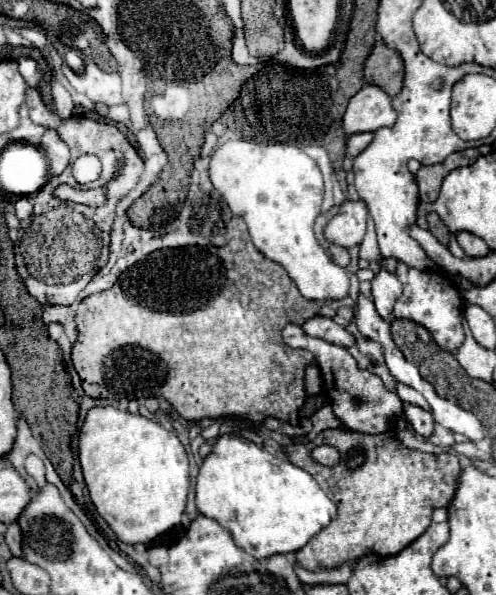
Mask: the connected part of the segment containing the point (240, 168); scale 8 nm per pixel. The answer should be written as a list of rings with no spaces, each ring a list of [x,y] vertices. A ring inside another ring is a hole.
[[[225,141],[219,145],[209,161],[209,175],[213,187],[223,195],[233,215],[239,215],[245,219],[249,227],[249,235],[255,243],[255,247],[271,261],[277,261],[285,267],[289,277],[295,281],[297,289],[303,297],[313,301],[327,301],[327,299],[343,299],[349,293],[349,277],[347,271],[337,265],[329,253],[319,245],[315,239],[313,227],[315,219],[321,213],[321,201],[323,201],[323,175],[307,153],[303,153],[301,147],[291,143],[253,143],[253,141]]]

